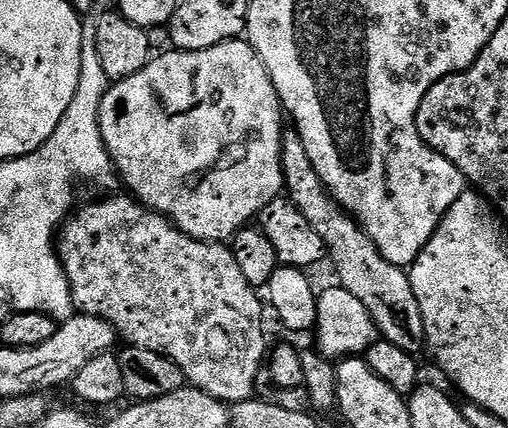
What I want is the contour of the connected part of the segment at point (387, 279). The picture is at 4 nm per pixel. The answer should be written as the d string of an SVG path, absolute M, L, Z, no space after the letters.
M293 129L283 130L282 133L282 182L290 202L300 209L300 213L304 213L304 221L320 233L320 241L324 241L326 246L328 263L334 266L338 274L337 286L348 289L348 293L352 293L352 297L359 299L360 305L368 309L368 317L372 317L381 338L404 349L404 353L417 356L418 350L426 347L426 334L424 317L420 313L416 293L412 293L409 274L385 259L380 249L376 249L372 237L368 237L362 226L351 219L328 194L316 169L312 169L312 161L308 161L304 141L300 141L298 132Z

